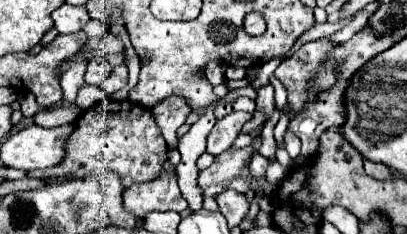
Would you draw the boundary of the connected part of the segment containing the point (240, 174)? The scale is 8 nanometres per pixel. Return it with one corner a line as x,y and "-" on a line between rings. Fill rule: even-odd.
232,147
224,153
220,153
210,167
206,167
198,173
198,183
200,183
202,195
212,197
224,189
236,189
240,193
246,193
250,187
252,189
262,187
268,195
272,195
272,185
266,179
262,183
258,183
250,175
250,171
248,171
250,155
252,155
252,147
244,147
244,149

